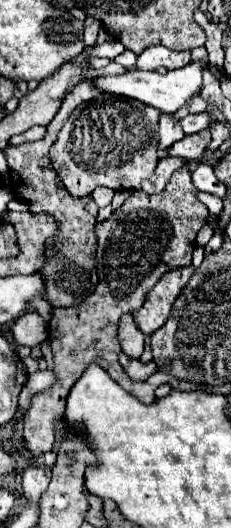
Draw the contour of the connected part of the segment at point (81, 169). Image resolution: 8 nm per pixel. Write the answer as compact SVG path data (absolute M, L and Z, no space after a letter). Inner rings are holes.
M100 94L76 106L50 148L52 166L70 196L90 196L98 186L138 190L158 164L158 118L156 108L122 96Z

